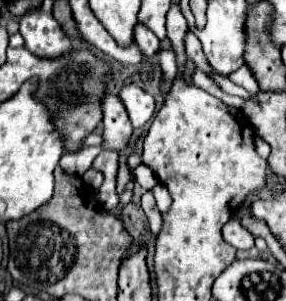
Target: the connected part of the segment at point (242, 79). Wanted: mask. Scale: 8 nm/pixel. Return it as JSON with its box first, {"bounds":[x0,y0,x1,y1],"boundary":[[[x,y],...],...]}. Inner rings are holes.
{"bounds":[225,64,259,94],"boundary":[[[243,64],[243,68],[231,72],[231,74],[225,76],[225,78],[229,78],[231,82],[235,82],[237,86],[243,86],[243,88],[249,90],[251,94],[257,94],[257,92],[259,92],[259,84],[255,82],[255,76],[253,76],[251,68],[247,68],[247,64]]]}

